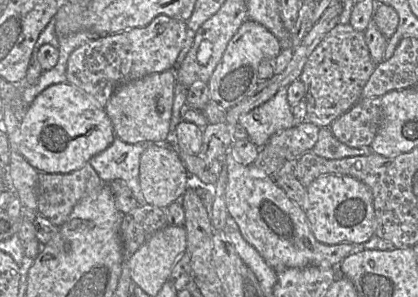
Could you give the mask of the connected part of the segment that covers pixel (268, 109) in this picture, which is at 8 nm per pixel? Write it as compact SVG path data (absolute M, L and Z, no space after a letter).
M282 88L270 100L242 115L239 125L247 132L247 140L262 148L275 133L296 126L291 109L287 88Z

